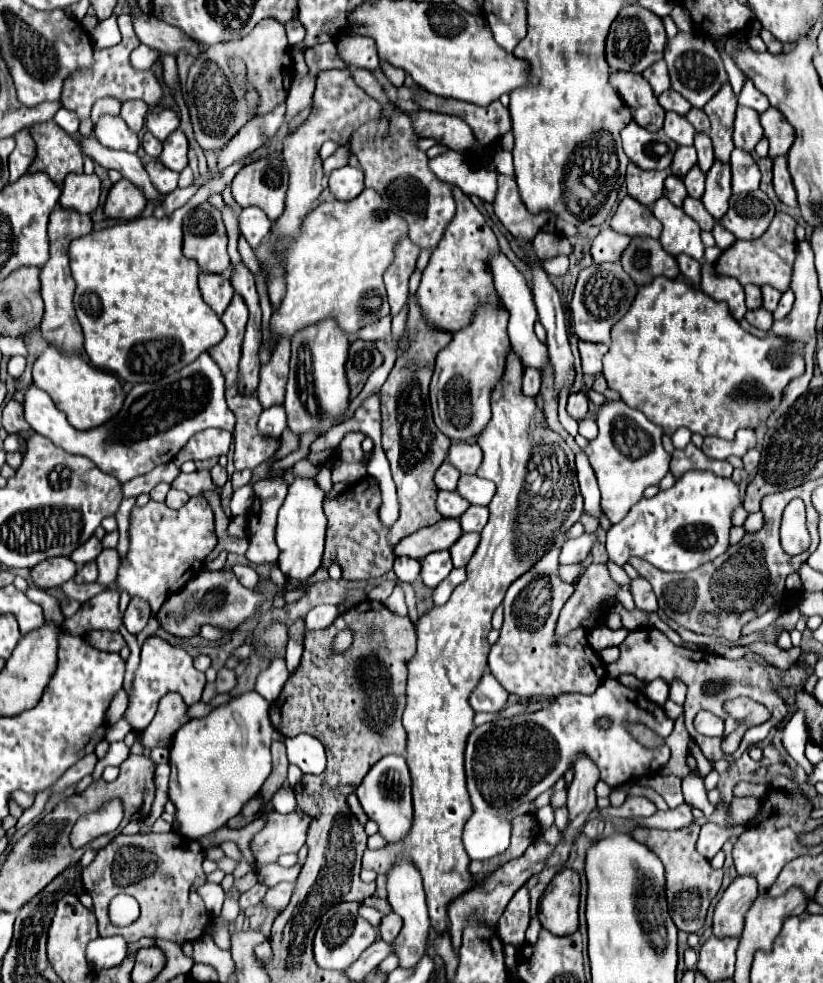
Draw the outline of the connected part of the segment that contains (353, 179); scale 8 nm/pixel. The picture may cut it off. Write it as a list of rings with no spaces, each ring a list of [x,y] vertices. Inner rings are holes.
[[[345,165],[341,169],[335,169],[329,177],[329,189],[341,201],[355,199],[363,191],[363,187],[363,171],[359,167]]]

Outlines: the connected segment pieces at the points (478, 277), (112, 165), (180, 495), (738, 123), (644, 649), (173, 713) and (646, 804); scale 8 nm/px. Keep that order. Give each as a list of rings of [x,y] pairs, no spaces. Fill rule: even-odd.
[[[453,187],[453,197],[457,201],[457,213],[447,225],[447,231],[439,241],[435,253],[431,253],[429,265],[425,267],[421,277],[421,287],[417,289],[417,303],[427,325],[449,333],[455,333],[463,325],[467,325],[479,303],[501,303],[487,265],[487,255],[499,251],[495,233],[491,231],[491,227],[487,227],[479,209],[459,187]]]
[[[95,137],[83,139],[81,141],[83,147],[83,155],[91,157],[93,161],[97,161],[101,167],[105,169],[117,169],[125,179],[129,179],[135,187],[139,187],[143,191],[143,195],[147,197],[149,203],[159,201],[163,195],[151,185],[151,179],[147,177],[147,171],[141,163],[141,159],[135,153],[127,153],[127,151],[111,151],[107,147],[103,147]]]
[[[169,489],[167,499],[165,499],[167,507],[171,507],[171,509],[179,509],[179,507],[183,507],[187,501],[189,501],[189,495],[183,493],[183,491],[177,491],[177,489]]]
[[[739,107],[735,117],[735,133],[733,133],[735,147],[751,153],[755,145],[761,141],[761,137],[763,137],[763,129],[759,125],[759,113],[747,107]]]
[[[643,627],[643,629],[635,629],[627,635],[627,639],[621,643],[621,657],[619,661],[607,665],[607,675],[609,677],[619,677],[631,673],[635,675],[639,681],[643,683],[651,683],[653,679],[663,679],[667,683],[671,683],[673,679],[679,679],[687,685],[687,711],[685,711],[685,727],[689,731],[689,735],[699,743],[703,755],[709,761],[719,761],[719,759],[727,759],[727,761],[735,761],[743,755],[743,751],[751,749],[753,745],[757,745],[759,741],[763,741],[767,737],[767,733],[775,727],[779,727],[781,723],[785,723],[789,719],[789,709],[783,701],[783,697],[777,693],[777,689],[769,683],[769,673],[765,669],[765,665],[761,665],[759,661],[749,661],[749,659],[739,659],[739,661],[731,661],[725,657],[719,657],[715,653],[709,651],[689,651],[683,647],[675,647],[659,629],[655,627]],[[735,697],[749,697],[757,703],[763,703],[769,711],[771,711],[771,719],[767,723],[763,723],[761,727],[751,727],[737,753],[727,755],[721,751],[721,737],[703,737],[697,735],[693,729],[693,719],[701,709],[707,709],[719,717],[729,717],[723,709],[725,701],[735,699]]]
[[[167,693],[159,701],[157,715],[149,723],[149,727],[143,731],[145,749],[169,747],[175,731],[187,721],[185,711],[187,711],[187,705],[183,703],[181,695],[179,693]]]
[[[627,797],[627,801],[621,807],[607,807],[607,809],[599,809],[601,817],[631,817],[631,815],[641,815],[641,817],[649,817],[657,811],[655,803],[649,801],[647,797]]]

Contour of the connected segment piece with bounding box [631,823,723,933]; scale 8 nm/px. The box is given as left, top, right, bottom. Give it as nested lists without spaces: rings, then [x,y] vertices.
[[[691,823],[689,827],[677,829],[677,831],[661,831],[661,829],[649,829],[649,827],[633,827],[631,837],[643,845],[647,845],[663,863],[665,867],[665,893],[669,903],[669,913],[677,929],[685,933],[695,933],[703,927],[707,907],[709,907],[709,895],[711,899],[717,895],[723,879],[721,869],[713,869],[711,863],[697,851],[697,823]]]

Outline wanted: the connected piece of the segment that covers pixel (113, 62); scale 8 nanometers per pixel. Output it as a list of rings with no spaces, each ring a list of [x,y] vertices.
[[[121,15],[119,17],[119,27],[121,27],[121,35],[123,41],[119,45],[113,47],[95,50],[93,53],[94,63],[91,69],[81,71],[81,73],[73,73],[65,87],[63,87],[63,95],[61,95],[61,103],[65,109],[77,113],[77,117],[81,121],[89,119],[91,115],[91,107],[97,99],[105,99],[105,97],[115,97],[121,103],[129,101],[129,99],[143,99],[147,105],[159,103],[161,101],[161,85],[157,81],[157,77],[153,75],[151,69],[147,71],[135,71],[129,65],[129,53],[139,45],[139,39],[133,31],[131,25],[131,17],[129,15]]]

